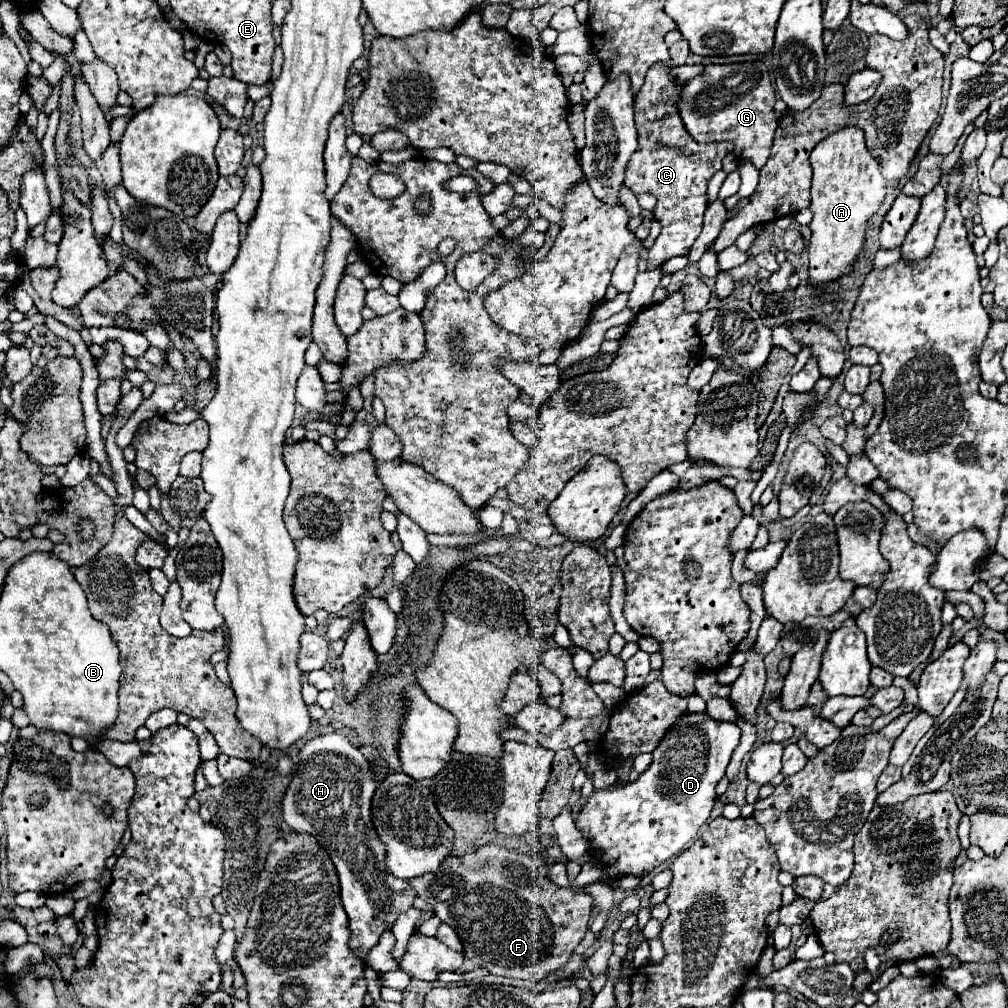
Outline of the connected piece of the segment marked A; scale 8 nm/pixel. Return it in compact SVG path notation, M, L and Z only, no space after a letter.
M842 128L822 140L812 150L810 162L814 170L810 210L814 218L810 222L808 284L812 286L814 296L820 296L826 284L850 274L854 262L862 256L866 224L886 198L886 180L880 174L878 162L866 150L864 134L858 128Z

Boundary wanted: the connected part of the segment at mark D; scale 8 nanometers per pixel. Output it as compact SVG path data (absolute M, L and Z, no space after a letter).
M686 714L654 750L650 768L626 786L594 790L578 816L578 830L592 842L594 858L608 870L642 876L670 862L708 820L716 800L716 784L740 742L734 722L718 722L704 714Z

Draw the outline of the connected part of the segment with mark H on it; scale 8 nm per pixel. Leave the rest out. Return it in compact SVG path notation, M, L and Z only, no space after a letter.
M338 732L332 734L324 734L324 736L316 736L312 740L308 740L300 752L298 752L298 770L294 772L292 782L288 784L288 790L284 794L282 800L282 816L284 822L296 830L296 832L306 832L306 834L314 834L318 838L318 842L326 848L326 852L330 854L336 870L338 870L338 878L340 878L340 886L342 886L342 904L344 910L348 914L350 920L350 940L348 940L348 948L362 960L366 962L368 952L378 944L382 932L390 930L396 922L396 918L410 910L416 898L416 890L408 886L406 880L398 880L390 874L390 870L386 868L386 848L378 838L378 832L372 824L372 816L370 816L370 808L372 808L372 796L376 792L376 778L370 770L370 762L366 756L362 756L362 752L350 744L350 740Z

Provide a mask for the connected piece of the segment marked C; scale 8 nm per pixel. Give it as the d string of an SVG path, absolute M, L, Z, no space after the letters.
M652 116L650 124L642 122L642 118L638 118L638 122L640 122L640 126L646 124L642 134L650 134L652 140L642 150L634 152L634 156L630 158L630 166L626 168L624 184L634 194L650 192L658 198L654 214L662 224L662 232L656 238L654 246L648 250L648 270L654 270L668 258L686 256L690 252L694 240L700 236L704 212L708 208L708 200L706 200L708 180L722 168L722 160L732 150L732 144L730 142L698 144L698 142L690 140L690 136L688 136L688 144L684 148L668 148L668 146L660 144L662 134L660 134L658 126L660 126L662 118Z

